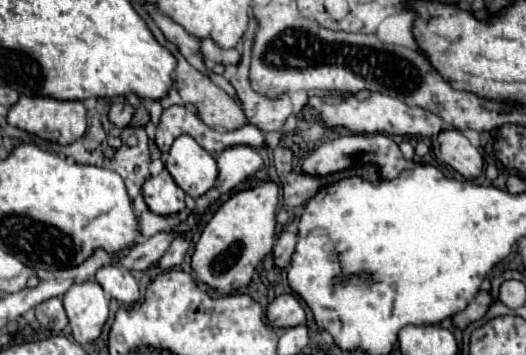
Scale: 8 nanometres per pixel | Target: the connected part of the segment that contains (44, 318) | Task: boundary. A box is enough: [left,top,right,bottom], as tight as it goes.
[35,297,67,331]

